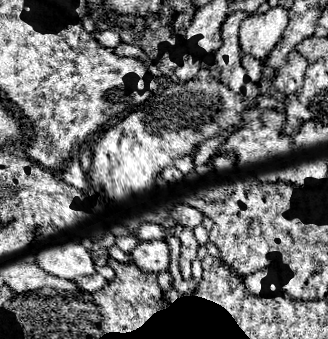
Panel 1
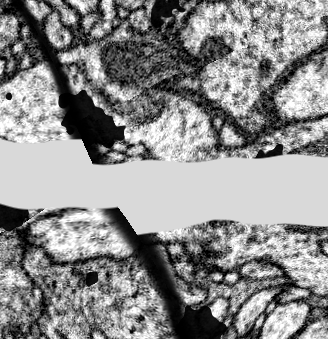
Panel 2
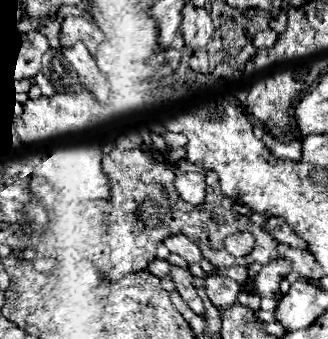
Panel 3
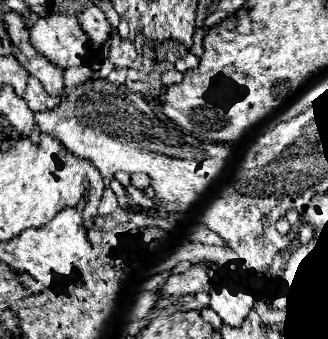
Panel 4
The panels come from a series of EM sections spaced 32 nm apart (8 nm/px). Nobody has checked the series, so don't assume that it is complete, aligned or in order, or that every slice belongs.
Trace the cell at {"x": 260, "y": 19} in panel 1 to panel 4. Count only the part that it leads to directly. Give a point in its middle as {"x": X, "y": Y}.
{"x": 58, "y": 41}

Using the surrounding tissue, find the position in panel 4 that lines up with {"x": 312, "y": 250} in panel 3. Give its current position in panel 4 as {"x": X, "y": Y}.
{"x": 234, "y": 247}

